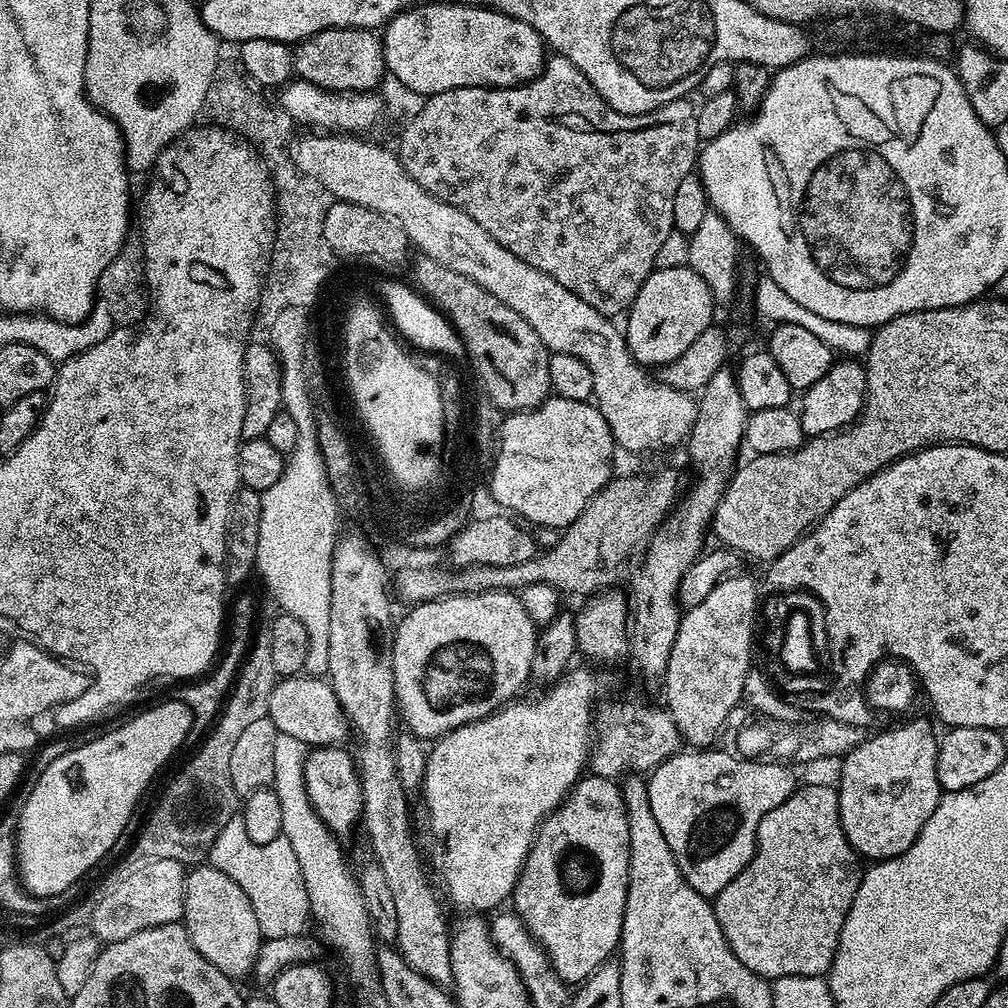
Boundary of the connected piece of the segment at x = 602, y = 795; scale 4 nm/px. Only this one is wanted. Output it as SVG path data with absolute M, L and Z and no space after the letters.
M591 774L573 786L563 802L540 823L532 839L532 849L522 866L510 904L528 933L548 955L558 978L569 986L583 984L594 970L609 963L611 952L613 955L619 949L626 910L629 858L630 830L626 826L621 785Z

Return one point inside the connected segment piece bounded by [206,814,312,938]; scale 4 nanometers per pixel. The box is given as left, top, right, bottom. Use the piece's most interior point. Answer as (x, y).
(269, 875)

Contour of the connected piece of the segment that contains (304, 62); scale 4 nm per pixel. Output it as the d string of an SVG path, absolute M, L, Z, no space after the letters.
M327 28L295 45L294 72L299 79L331 92L370 92L379 89L380 79L386 76L384 45L375 31L366 28Z

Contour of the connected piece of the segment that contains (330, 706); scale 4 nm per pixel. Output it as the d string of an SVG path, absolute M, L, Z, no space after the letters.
M301 674L277 679L270 694L268 716L281 737L297 740L306 746L340 746L350 736L348 715L342 710L331 684L324 678Z

